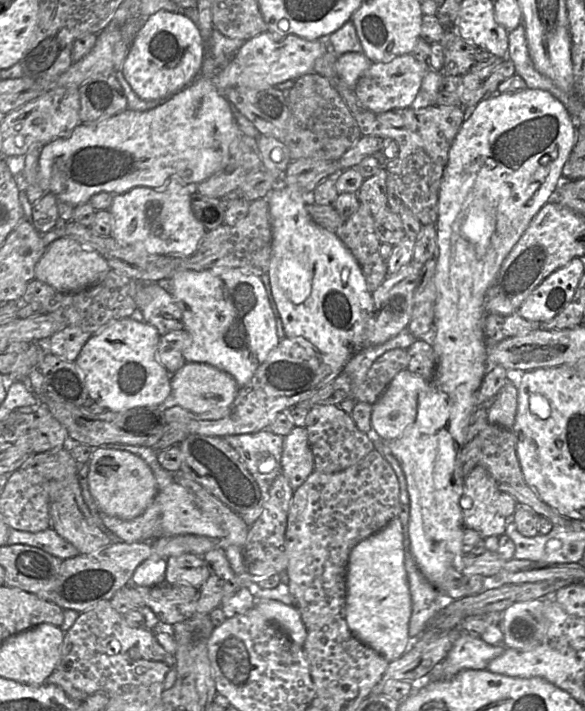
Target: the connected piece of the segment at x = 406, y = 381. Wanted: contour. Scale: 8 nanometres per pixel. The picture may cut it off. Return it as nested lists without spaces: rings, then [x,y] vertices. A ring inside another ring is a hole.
[[[399,371],[384,392],[372,404],[371,429],[382,440],[390,442],[402,435],[416,416],[419,393],[427,382],[420,375]]]

